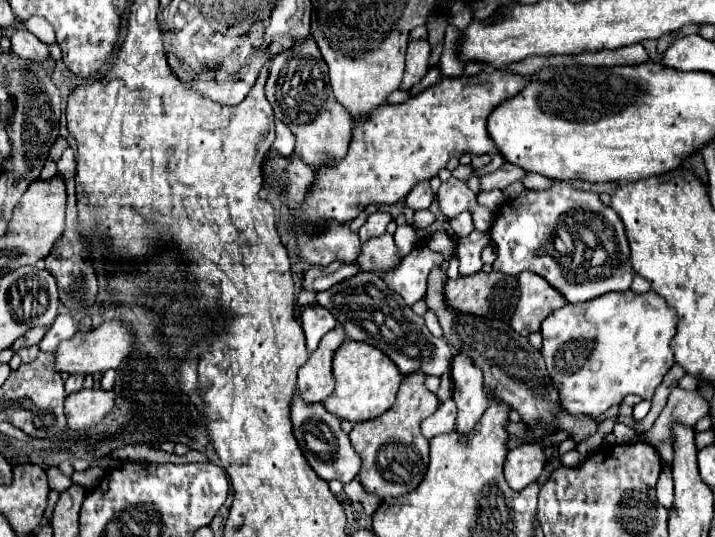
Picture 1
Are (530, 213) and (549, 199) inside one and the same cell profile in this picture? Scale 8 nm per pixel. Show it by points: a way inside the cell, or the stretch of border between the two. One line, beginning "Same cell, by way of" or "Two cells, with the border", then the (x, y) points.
Same cell, by way of (530, 212)

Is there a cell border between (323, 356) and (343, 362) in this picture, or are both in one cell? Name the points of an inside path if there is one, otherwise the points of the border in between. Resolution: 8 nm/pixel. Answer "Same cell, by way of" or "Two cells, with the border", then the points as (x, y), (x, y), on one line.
Two cells, with the border (324, 403), (333, 393), (336, 384), (335, 375), (333, 374), (335, 352), (348, 339)

